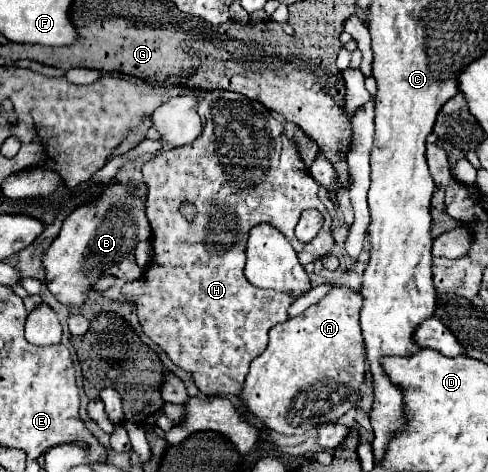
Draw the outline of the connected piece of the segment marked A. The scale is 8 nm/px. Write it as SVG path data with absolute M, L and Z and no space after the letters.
M331 288L323 300L309 306L303 314L289 318L269 330L269 344L261 356L251 362L245 386L237 396L243 408L259 418L263 426L277 434L307 434L317 424L339 420L359 400L359 386L365 380L363 336L359 326L361 294L351 288Z

